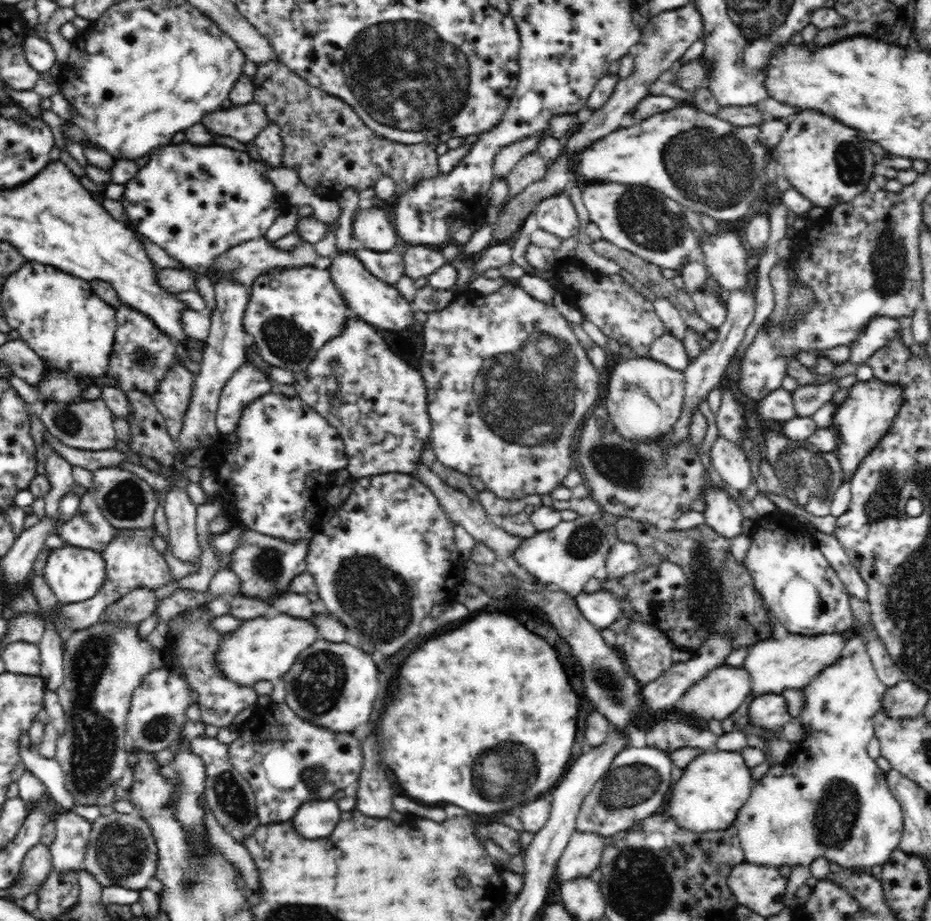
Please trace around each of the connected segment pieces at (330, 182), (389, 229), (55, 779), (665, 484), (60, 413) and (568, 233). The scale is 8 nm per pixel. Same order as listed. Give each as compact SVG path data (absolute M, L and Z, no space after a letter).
M260 63L253 76L255 86L253 102L262 104L272 123L280 127L280 138L283 139L282 164L296 170L297 178L323 199L337 200L341 193L348 188L360 192L371 188L379 182L382 176L389 176L396 183L395 197L400 197L414 189L422 180L438 176L438 154L428 143L400 144L388 140L368 128L357 112L348 103L335 96L324 93L321 89L312 87L302 77L292 72L284 63Z
M362 204L352 222L352 236L360 240L363 248L376 252L388 252L396 246L396 229L388 212Z
M24 746L18 748L26 770L30 771L37 779L40 779L47 792L55 802L58 802L66 813L71 812L73 805L72 795L64 786L64 771L62 765L54 758L44 758L34 750L26 749Z
M601 402L584 422L579 438L577 463L581 466L584 484L590 490L590 497L607 513L607 517L628 517L650 525L656 524L660 518L676 520L690 510L694 500L712 488L708 486L710 478L706 468L702 466L698 454L690 450L688 442L664 454L662 446L666 440L646 446L628 442L628 439L632 438L624 438L616 430L607 406Z
M101 398L82 403L45 402L38 413L46 432L70 448L90 451L117 450L113 413Z
M567 192L545 197L536 206L535 216L539 228L558 238L577 238L580 220L576 216L571 197Z

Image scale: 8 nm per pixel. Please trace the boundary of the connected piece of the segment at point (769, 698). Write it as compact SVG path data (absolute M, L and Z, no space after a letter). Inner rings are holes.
M760 694L748 708L751 709L752 723L766 729L783 729L792 721L786 699L781 694Z

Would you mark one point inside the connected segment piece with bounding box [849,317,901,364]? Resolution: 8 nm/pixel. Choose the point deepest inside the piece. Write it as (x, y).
(880, 331)

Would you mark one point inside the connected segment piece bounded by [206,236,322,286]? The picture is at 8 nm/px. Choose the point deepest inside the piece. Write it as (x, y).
(245, 262)

